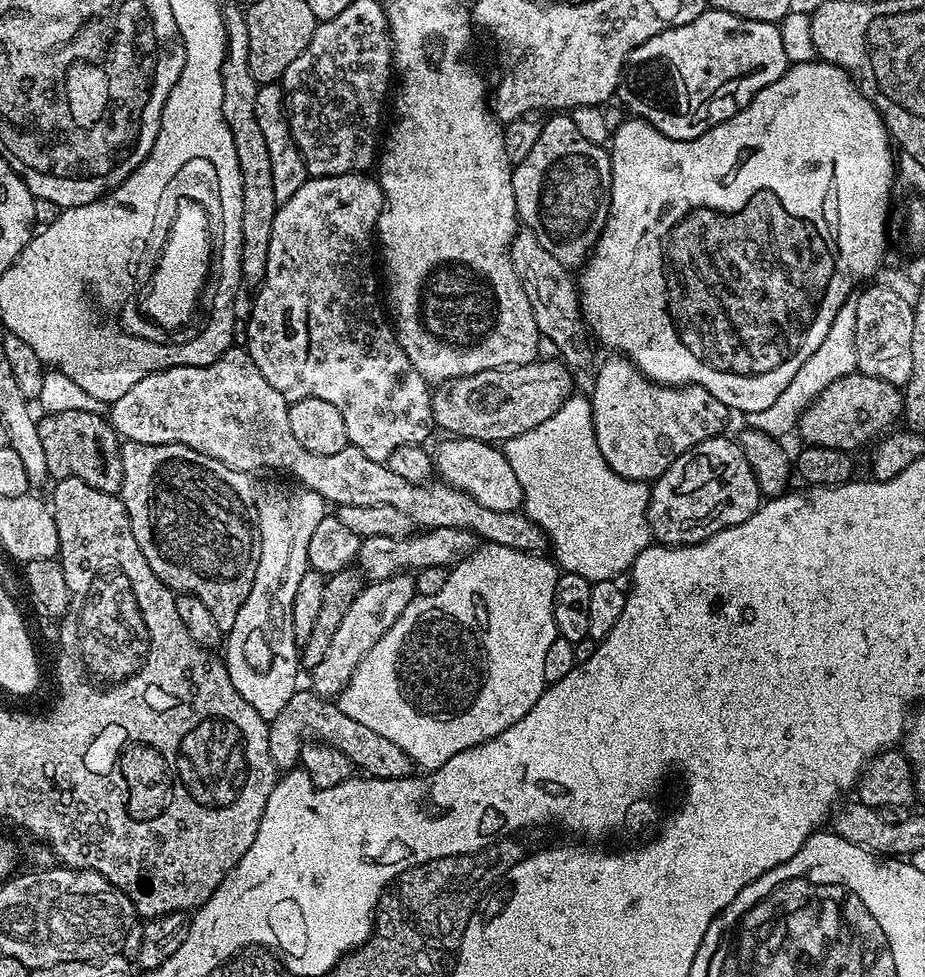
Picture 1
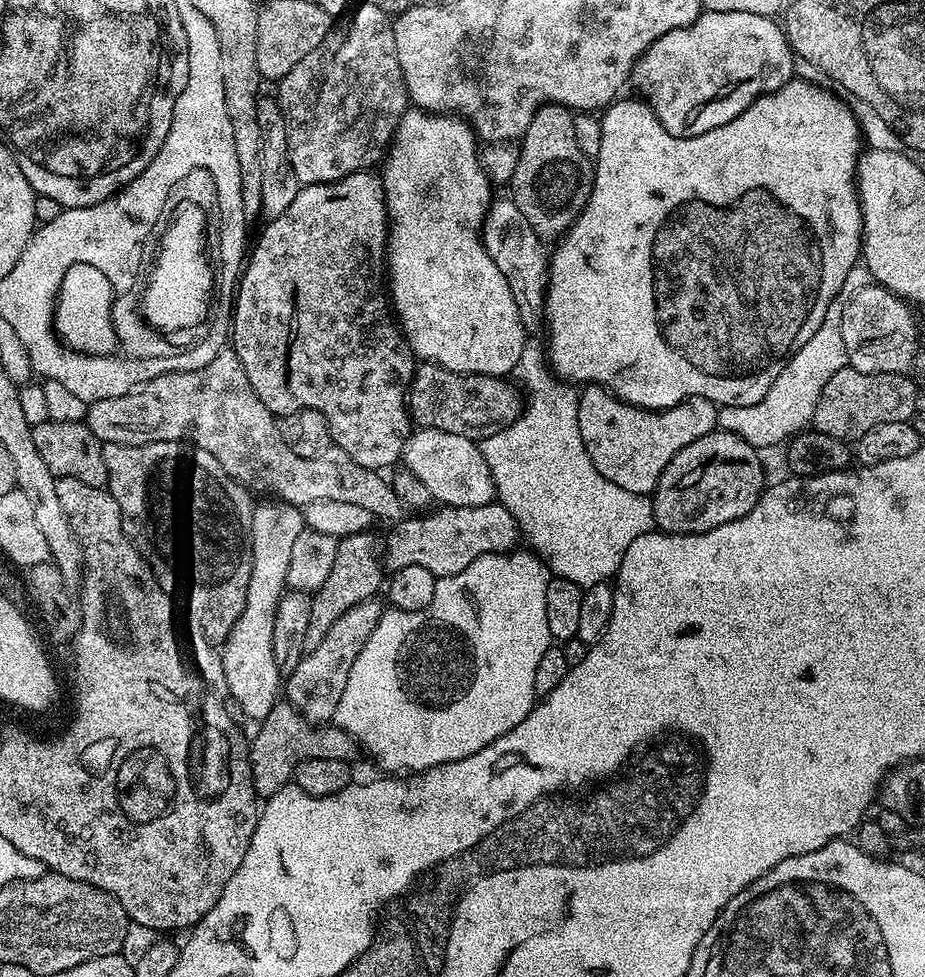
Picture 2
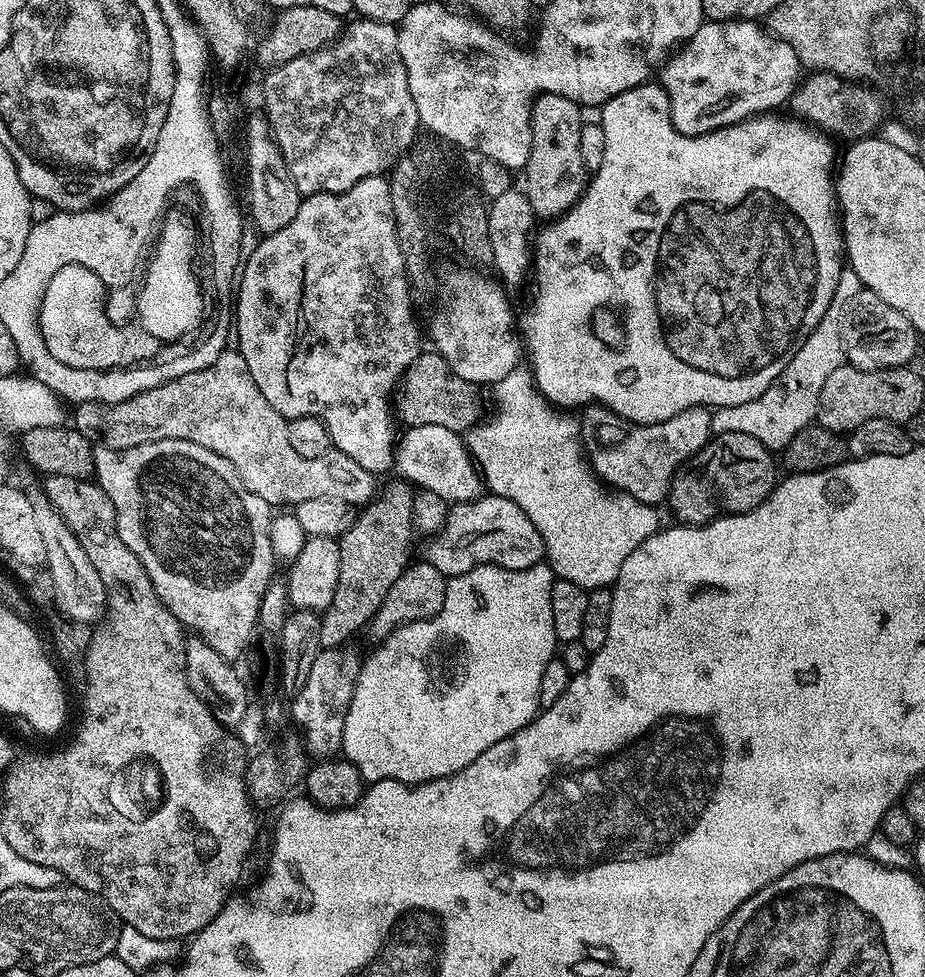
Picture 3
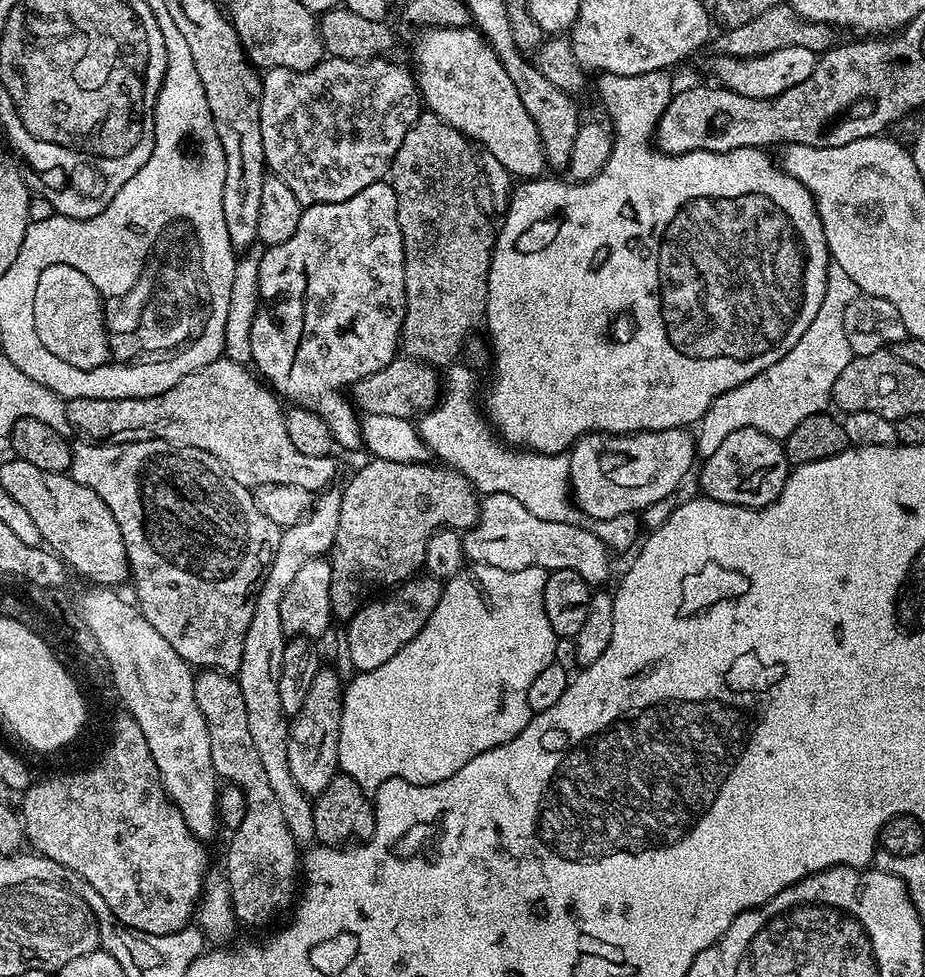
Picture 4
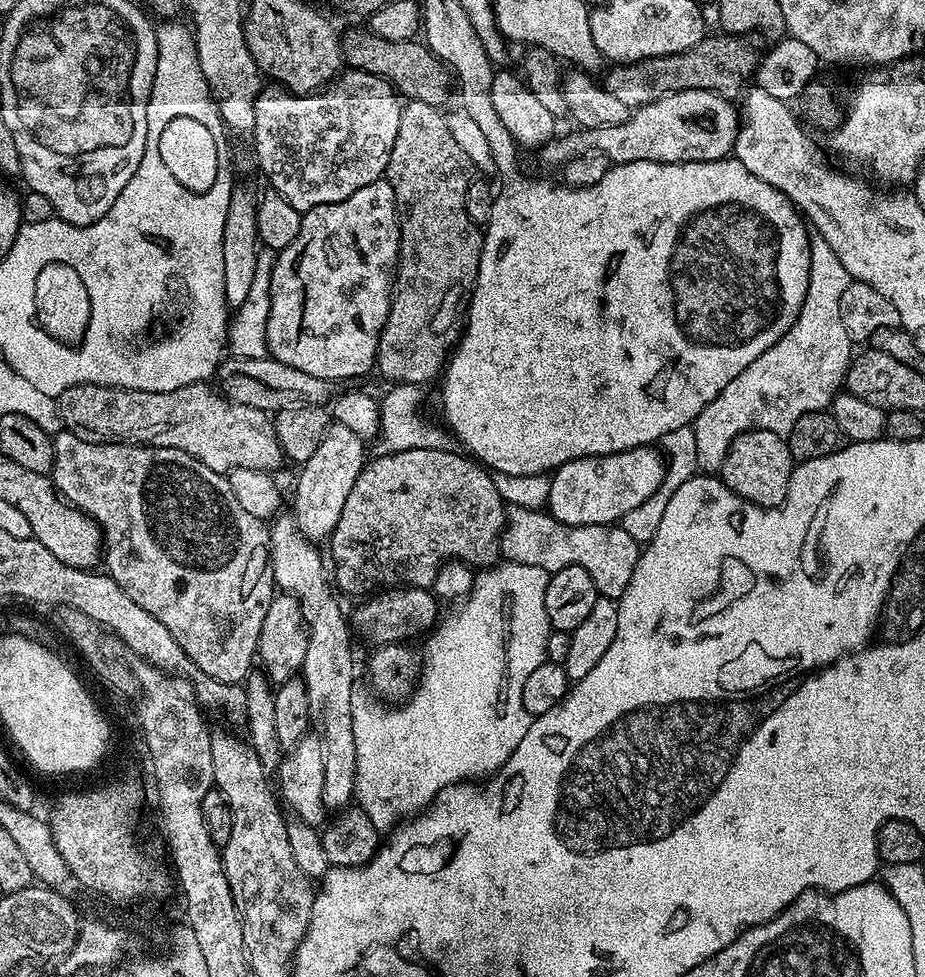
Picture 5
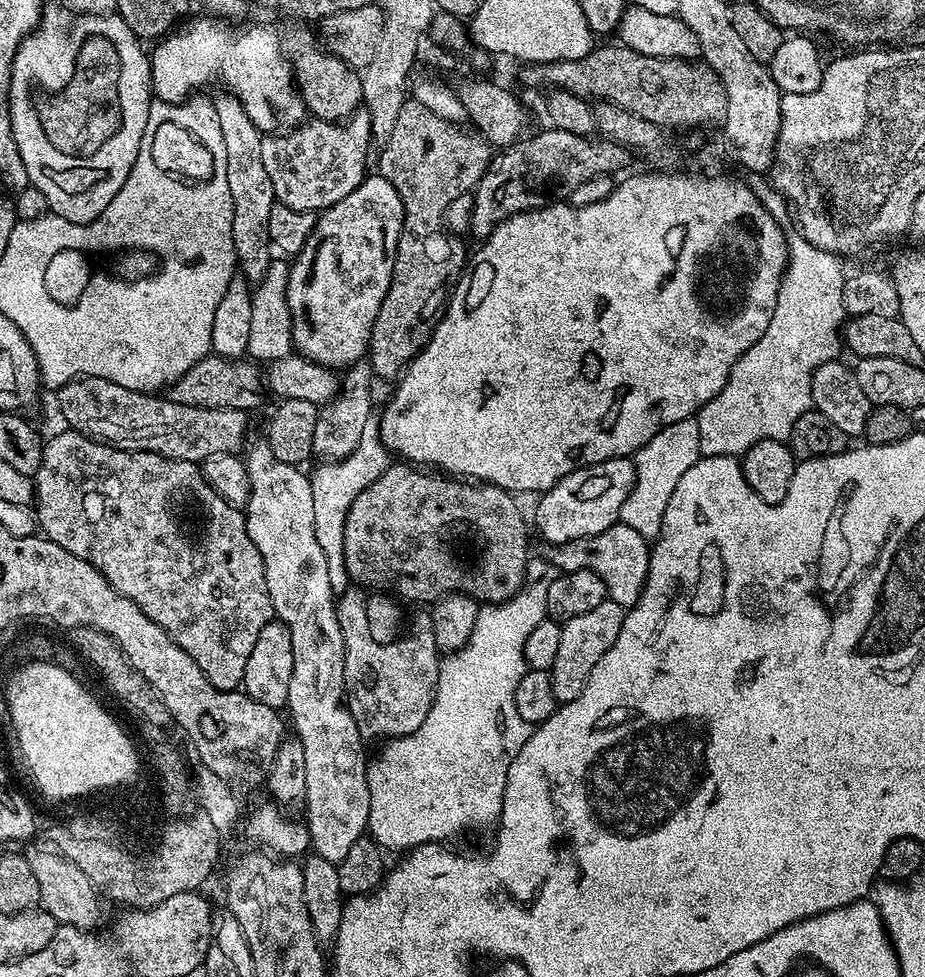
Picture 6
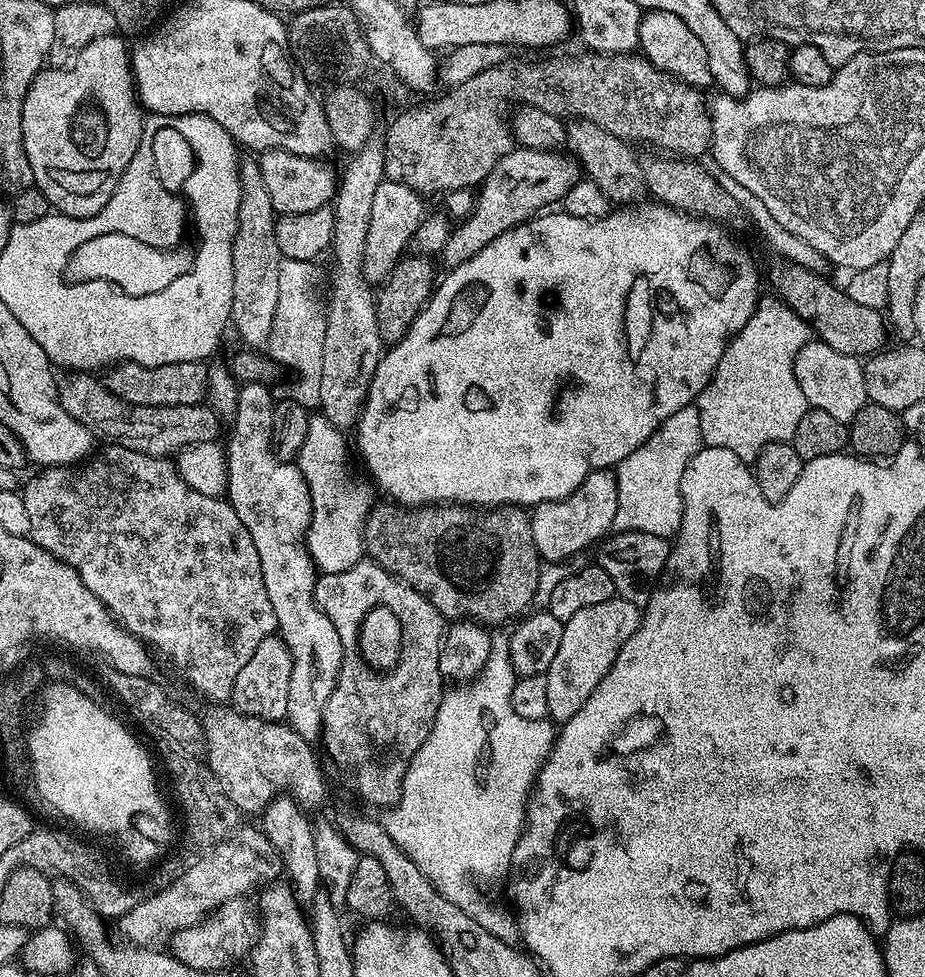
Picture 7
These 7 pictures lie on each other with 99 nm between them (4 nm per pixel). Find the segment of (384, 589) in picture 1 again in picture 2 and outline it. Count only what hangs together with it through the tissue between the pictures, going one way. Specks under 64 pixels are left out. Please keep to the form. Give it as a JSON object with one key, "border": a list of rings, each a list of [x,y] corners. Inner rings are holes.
{"border":[[[379,599],[363,600],[338,618],[338,622],[322,638],[318,650],[308,652],[301,659],[298,667],[291,669],[286,680],[287,703],[299,709],[308,720],[313,722],[328,722],[333,719],[338,710],[338,702],[342,698],[342,690],[346,690],[346,682],[350,679],[350,670],[354,670],[354,662],[358,654],[362,654],[362,646],[370,642],[370,636],[384,615],[385,605],[379,604]]]}

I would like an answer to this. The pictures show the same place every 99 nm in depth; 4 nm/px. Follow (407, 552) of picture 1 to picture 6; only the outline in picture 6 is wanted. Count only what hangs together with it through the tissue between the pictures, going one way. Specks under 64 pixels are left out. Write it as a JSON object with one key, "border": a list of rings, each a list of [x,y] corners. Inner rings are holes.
{"border":[[[617,522],[602,534],[574,538],[574,542],[553,544],[547,550],[546,560],[553,569],[556,567],[560,572],[594,570],[594,574],[598,574],[598,578],[606,582],[609,600],[618,602],[625,610],[633,608],[638,602],[650,566],[649,541],[644,540],[638,530],[630,530],[630,526]]]}

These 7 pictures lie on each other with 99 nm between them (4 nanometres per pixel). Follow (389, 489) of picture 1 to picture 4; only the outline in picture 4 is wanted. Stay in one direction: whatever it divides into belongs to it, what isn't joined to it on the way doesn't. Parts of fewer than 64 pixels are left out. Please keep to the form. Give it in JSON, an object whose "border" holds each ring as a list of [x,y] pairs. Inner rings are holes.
{"border":[[[221,358],[194,370],[194,374],[186,374],[186,378],[174,382],[174,386],[170,386],[170,390],[162,394],[121,400],[74,398],[66,403],[66,417],[70,420],[73,433],[81,432],[84,435],[81,437],[88,442],[129,444],[143,440],[161,440],[178,446],[200,448],[227,475],[251,490],[262,484],[302,486],[302,490],[313,494],[327,489],[331,485],[328,483],[336,476],[335,459],[332,456],[310,458],[291,444],[290,434],[286,434],[284,429],[285,409],[280,408],[281,401],[271,387],[265,386],[251,371],[248,373],[248,370],[243,364]]]}

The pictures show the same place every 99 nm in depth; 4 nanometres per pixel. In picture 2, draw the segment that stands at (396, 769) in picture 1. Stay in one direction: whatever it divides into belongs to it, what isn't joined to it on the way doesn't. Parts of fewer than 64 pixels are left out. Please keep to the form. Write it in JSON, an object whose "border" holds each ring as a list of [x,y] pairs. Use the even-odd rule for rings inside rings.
{"border":[[[278,702],[275,705],[275,707],[272,710],[270,710],[269,716],[266,717],[257,728],[260,729],[258,729],[256,732],[256,740],[254,736],[254,743],[251,745],[250,748],[250,755],[254,761],[252,766],[252,781],[256,786],[257,793],[259,793],[261,797],[267,798],[269,796],[273,796],[273,794],[278,790],[282,790],[288,784],[293,783],[294,777],[296,775],[296,768],[299,766],[299,764],[301,764],[302,762],[306,762],[310,758],[338,758],[339,760],[346,760],[349,762],[355,761],[354,758],[356,756],[356,748],[358,749],[358,741],[356,737],[351,736],[347,732],[347,730],[339,726],[317,726],[315,723],[313,723],[313,721],[308,720],[307,717],[305,717],[303,713],[299,711],[299,709],[293,707],[291,704],[287,702]]]}

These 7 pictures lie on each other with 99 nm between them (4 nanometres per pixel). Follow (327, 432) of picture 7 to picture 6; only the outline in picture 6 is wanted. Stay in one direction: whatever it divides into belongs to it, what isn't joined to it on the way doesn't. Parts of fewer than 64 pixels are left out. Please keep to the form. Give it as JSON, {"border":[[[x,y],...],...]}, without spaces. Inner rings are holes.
{"border":[[[366,424],[358,446],[346,459],[317,463],[317,468],[310,472],[314,494],[314,534],[318,538],[318,546],[322,546],[322,554],[326,554],[326,570],[330,570],[333,593],[344,592],[350,586],[344,553],[346,514],[350,514],[354,498],[358,498],[358,494],[362,494],[370,482],[377,480],[387,470],[389,463],[390,453],[380,436],[380,424]]]}

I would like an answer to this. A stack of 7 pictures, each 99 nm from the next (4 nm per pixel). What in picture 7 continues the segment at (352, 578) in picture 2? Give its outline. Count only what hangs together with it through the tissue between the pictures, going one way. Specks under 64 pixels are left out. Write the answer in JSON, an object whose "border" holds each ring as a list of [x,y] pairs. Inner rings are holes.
{"border":[[[392,502],[384,503],[388,504],[377,503],[369,511],[367,520],[364,521],[365,553],[375,564],[385,568],[387,572],[394,573],[401,580],[405,580],[411,588],[418,590],[444,617],[451,618],[453,621],[475,620],[478,624],[493,626],[492,624],[504,624],[507,620],[513,619],[512,621],[515,621],[517,618],[523,617],[533,607],[533,605],[531,606],[532,599],[535,598],[536,591],[540,588],[540,567],[542,567],[542,561],[538,546],[534,546],[534,530],[532,529],[531,515],[523,507],[515,504],[505,504],[491,510],[481,510],[476,506],[447,503],[410,508],[407,506],[397,506]]]}

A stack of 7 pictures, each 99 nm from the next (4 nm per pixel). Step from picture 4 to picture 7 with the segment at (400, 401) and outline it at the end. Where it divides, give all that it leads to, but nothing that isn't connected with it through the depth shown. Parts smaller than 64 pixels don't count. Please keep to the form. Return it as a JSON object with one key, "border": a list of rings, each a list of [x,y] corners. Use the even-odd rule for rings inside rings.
{"border":[[[124,360],[103,373],[102,383],[122,402],[134,406],[190,406],[205,403],[208,394],[207,363],[170,362],[166,366],[142,366]]]}

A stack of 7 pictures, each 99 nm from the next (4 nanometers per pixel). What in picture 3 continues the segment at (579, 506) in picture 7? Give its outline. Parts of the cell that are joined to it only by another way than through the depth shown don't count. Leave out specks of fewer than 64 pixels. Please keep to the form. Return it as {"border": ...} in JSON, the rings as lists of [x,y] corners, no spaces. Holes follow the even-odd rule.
{"border":[[[588,406],[583,409],[583,412],[584,416],[579,417],[580,434],[592,471],[609,489],[625,492],[626,495],[653,506],[659,505],[659,500],[667,501],[677,472],[707,446],[713,435],[712,412],[703,406],[691,408],[682,414],[674,414],[674,418],[666,418],[666,422],[657,424],[635,424],[603,406]]]}

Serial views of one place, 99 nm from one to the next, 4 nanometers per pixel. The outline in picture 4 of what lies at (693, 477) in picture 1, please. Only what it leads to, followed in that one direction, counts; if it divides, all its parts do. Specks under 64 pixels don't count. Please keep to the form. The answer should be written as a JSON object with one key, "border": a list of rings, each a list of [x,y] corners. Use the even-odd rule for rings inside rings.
{"border":[[[743,428],[722,438],[722,446],[714,454],[703,457],[700,468],[700,488],[714,502],[737,504],[743,508],[765,508],[782,494],[790,471],[784,445],[762,430]]]}

